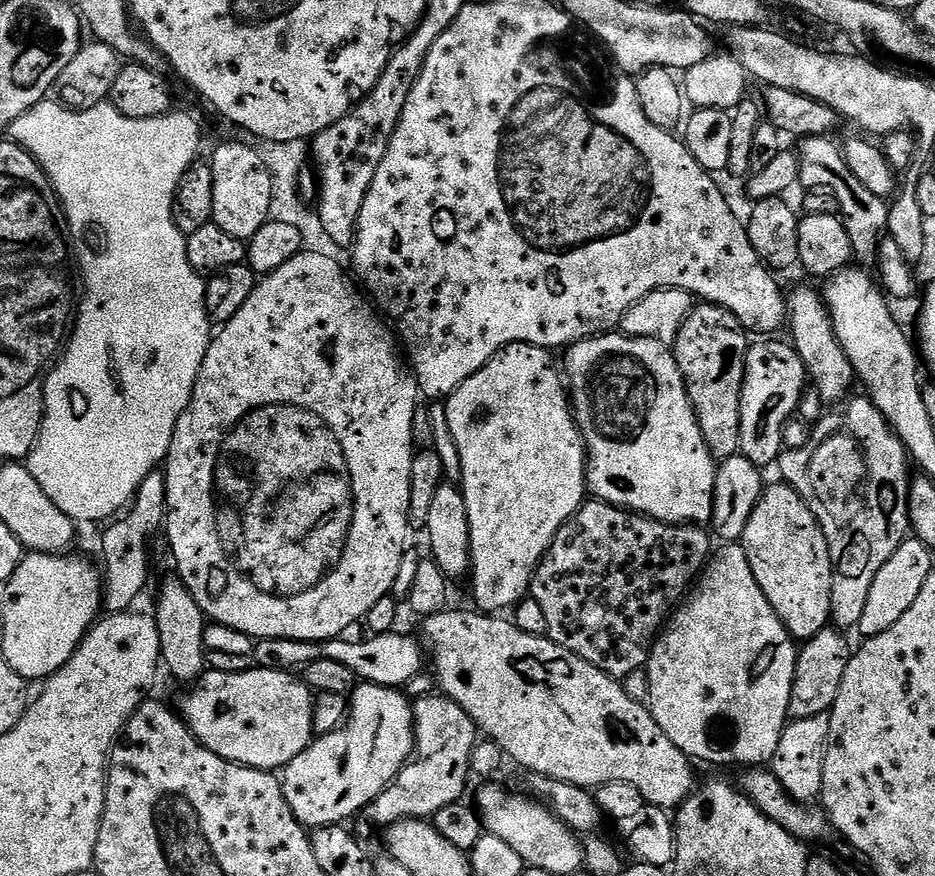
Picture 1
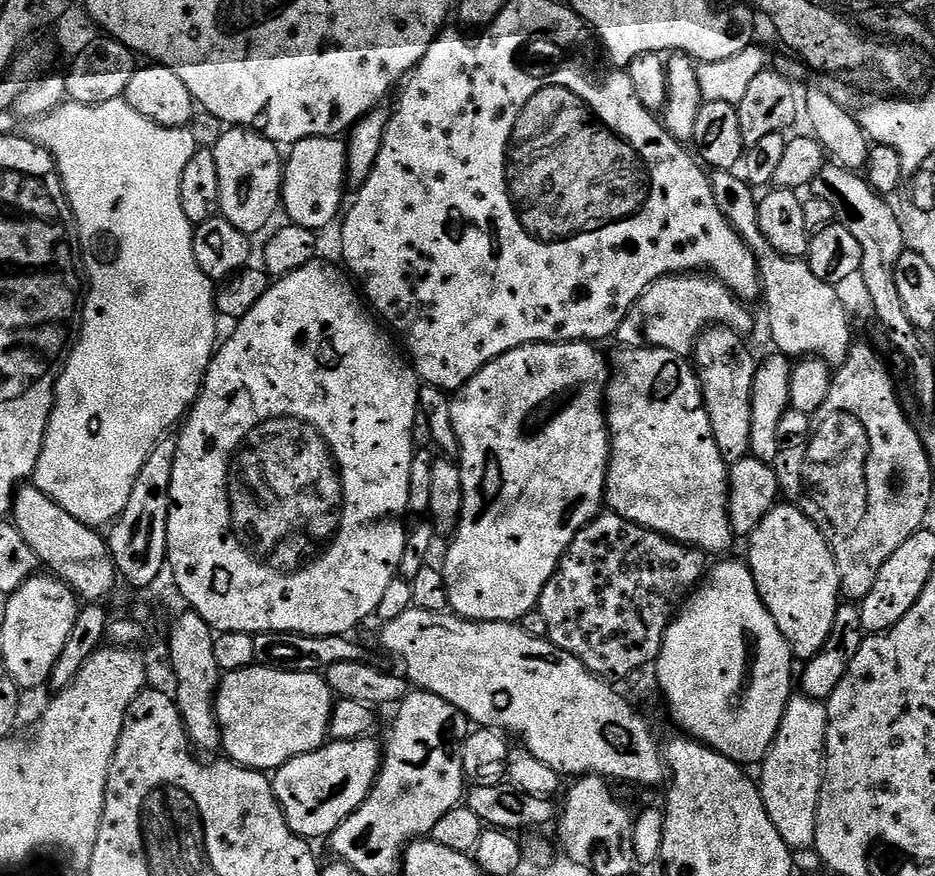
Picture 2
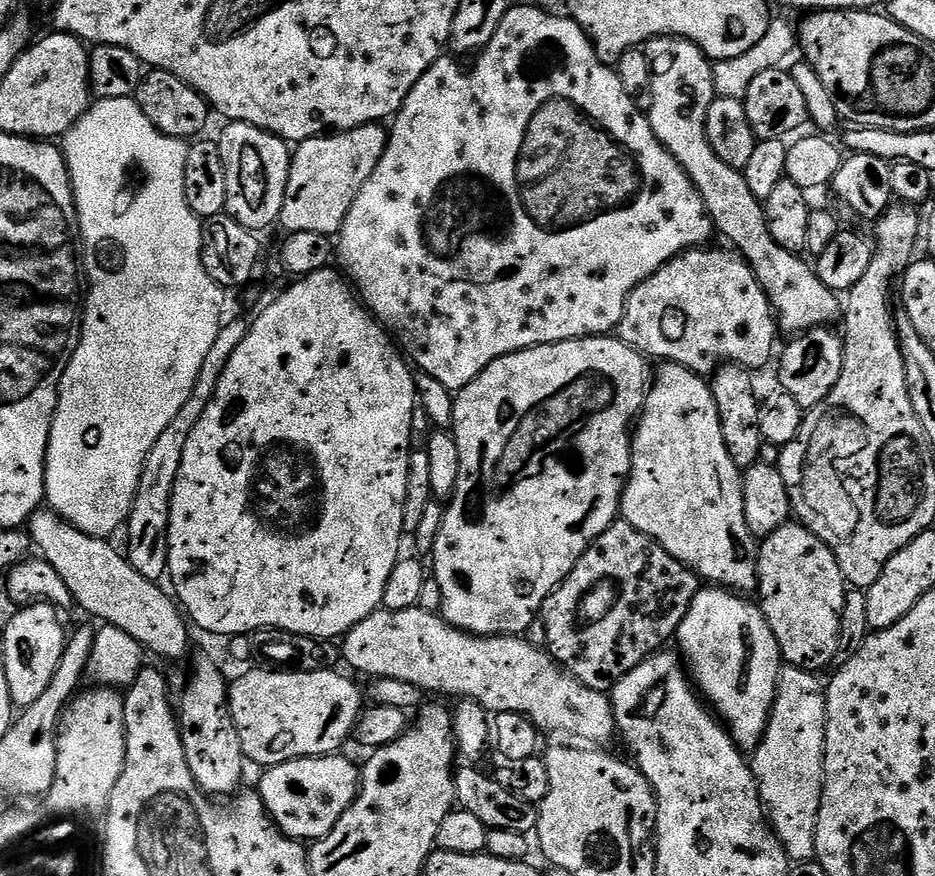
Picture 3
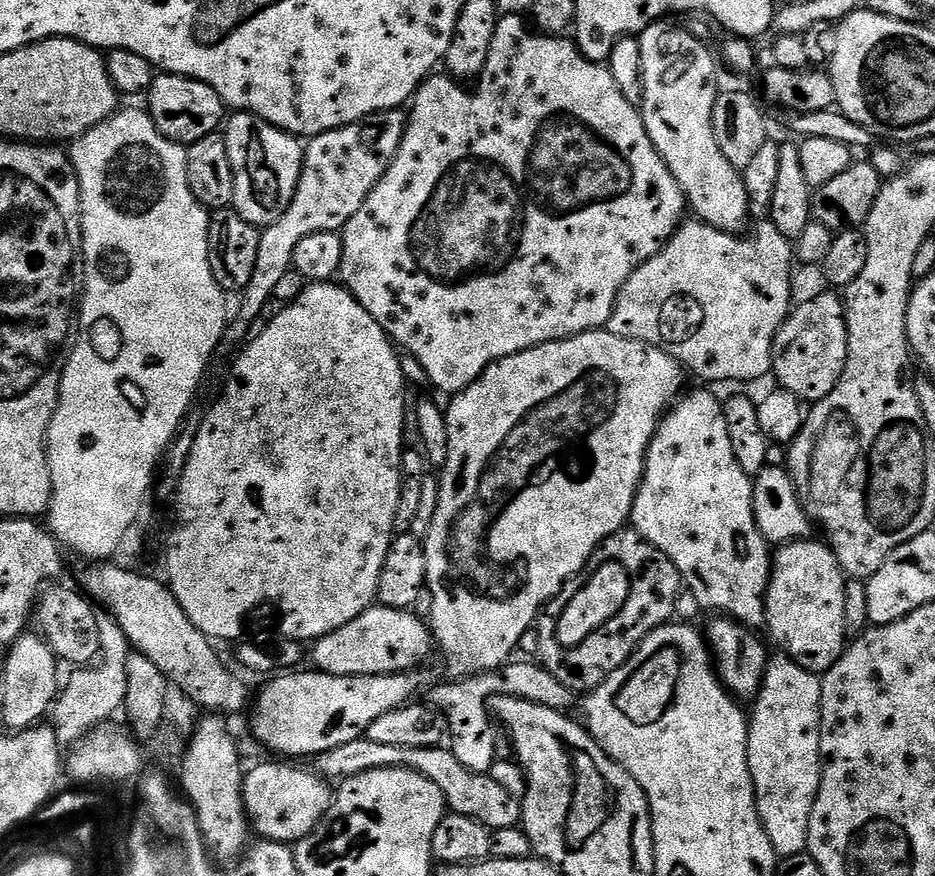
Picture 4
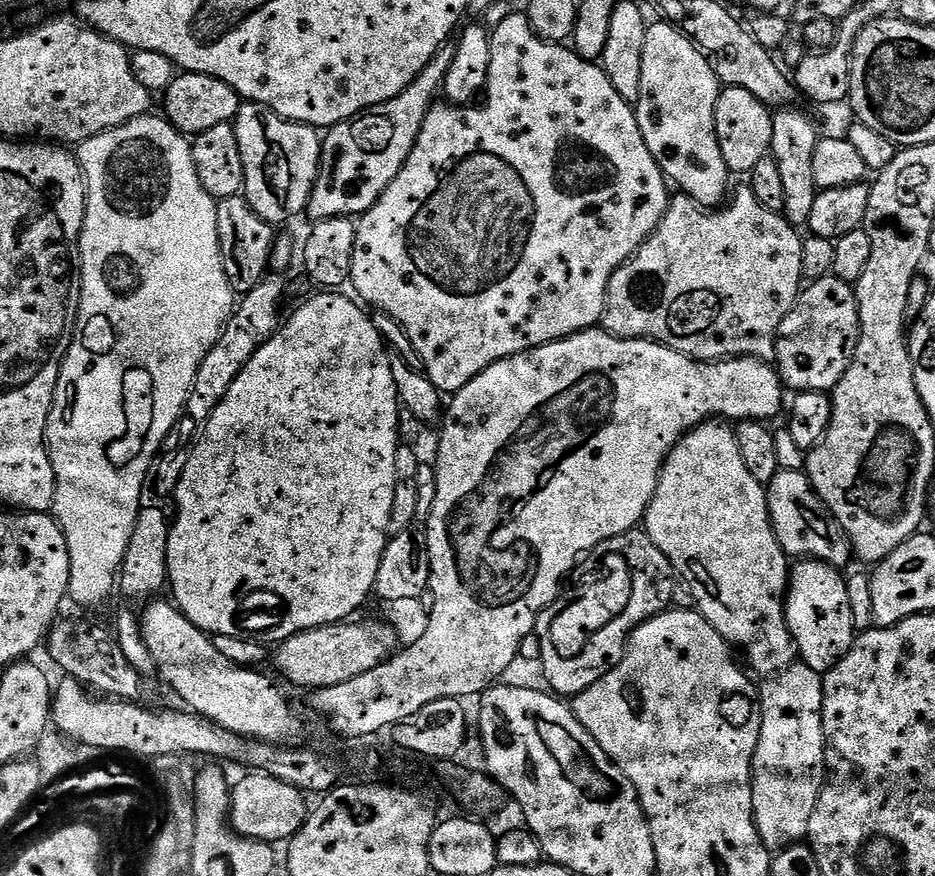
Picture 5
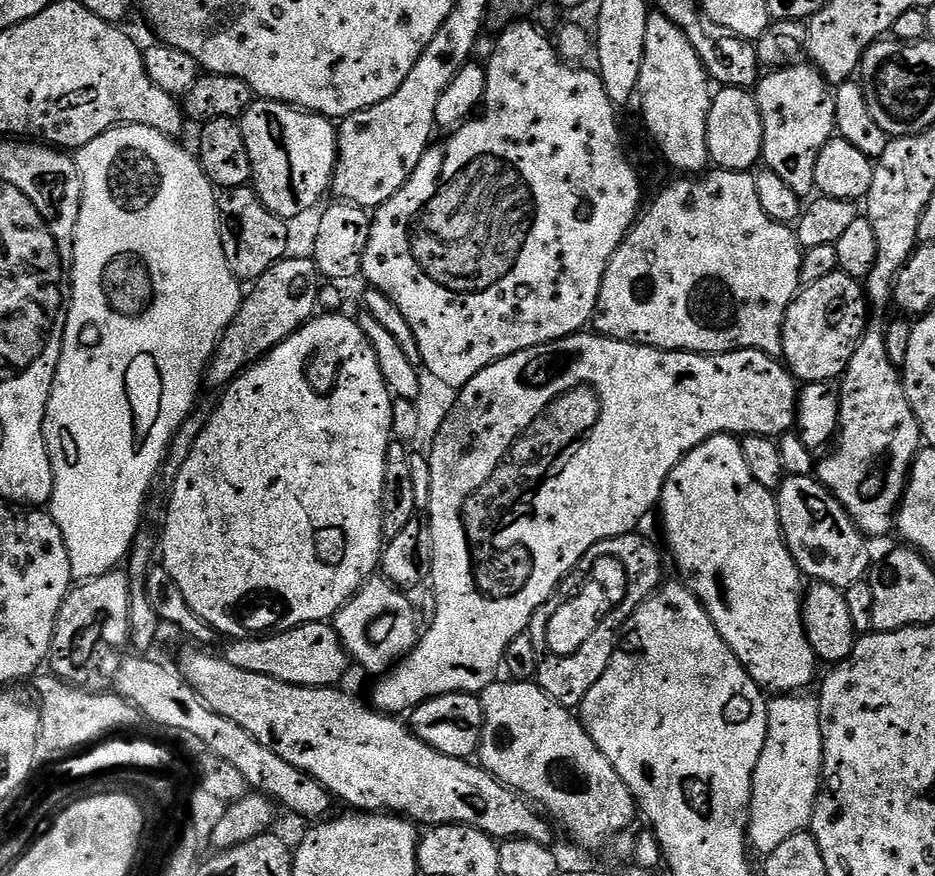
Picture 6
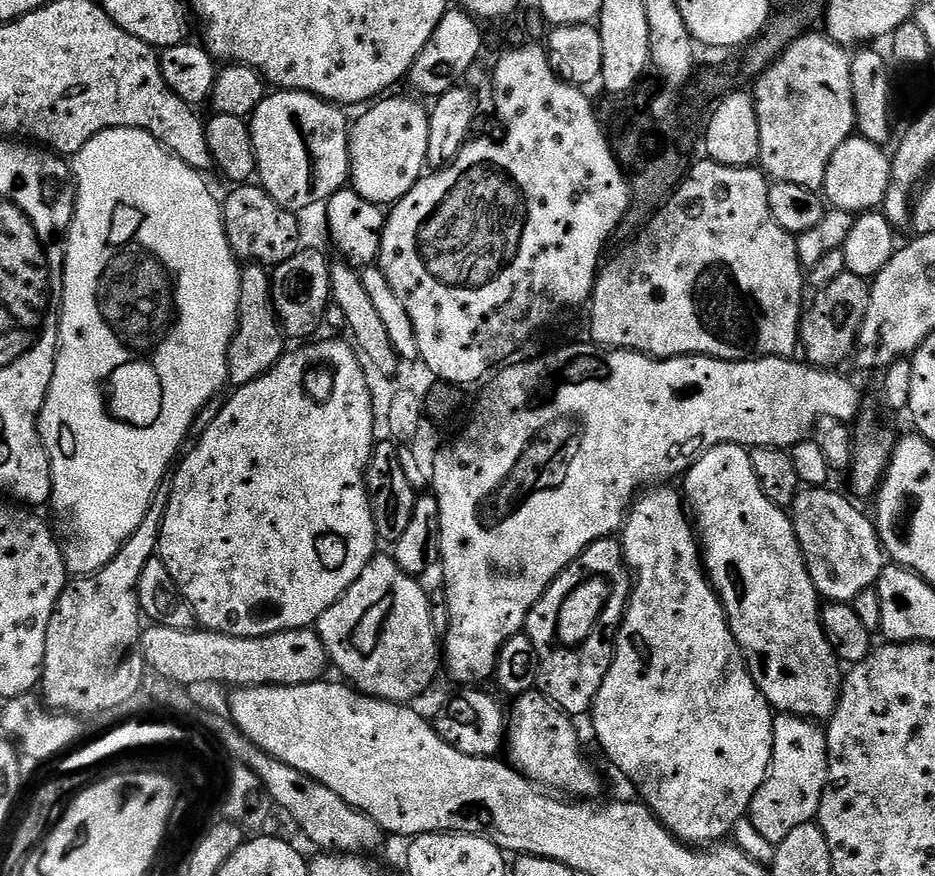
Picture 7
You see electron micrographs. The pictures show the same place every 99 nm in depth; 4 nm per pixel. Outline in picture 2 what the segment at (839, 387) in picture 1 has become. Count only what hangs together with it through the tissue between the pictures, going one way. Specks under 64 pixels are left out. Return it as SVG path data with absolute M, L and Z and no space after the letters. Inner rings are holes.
M716 170L710 176L712 189L714 190L714 202L718 202L718 210L734 226L736 233L750 246L754 258L758 262L760 282L762 285L762 304L768 307L768 332L776 343L775 351L781 356L789 358L807 358L816 356L825 360L829 366L839 366L846 362L850 354L854 337L852 337L852 324L848 321L848 308L844 300L839 296L837 285L822 282L822 278L814 275L810 270L807 259L795 260L789 256L778 254L770 242L766 242L766 236L762 234L762 226L758 226L758 196L753 188L744 179L743 175L732 170Z

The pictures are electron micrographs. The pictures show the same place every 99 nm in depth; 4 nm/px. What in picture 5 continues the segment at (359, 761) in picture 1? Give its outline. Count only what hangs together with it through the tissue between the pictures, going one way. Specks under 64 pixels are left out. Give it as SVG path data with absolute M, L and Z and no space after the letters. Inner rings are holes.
M248 775L252 776L242 777L237 784L235 781L232 788L232 831L248 840L263 840L265 844L273 846L279 845L279 840L291 841L308 820L310 804L304 801L307 800L305 793L273 776Z

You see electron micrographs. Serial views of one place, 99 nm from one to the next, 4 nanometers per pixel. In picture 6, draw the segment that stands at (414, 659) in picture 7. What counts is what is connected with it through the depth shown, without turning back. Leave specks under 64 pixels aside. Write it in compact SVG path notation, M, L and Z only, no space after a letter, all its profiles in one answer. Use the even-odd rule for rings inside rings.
M370 578L334 617L334 627L349 657L368 672L392 671L416 647L416 612L404 596L407 595L388 580Z

